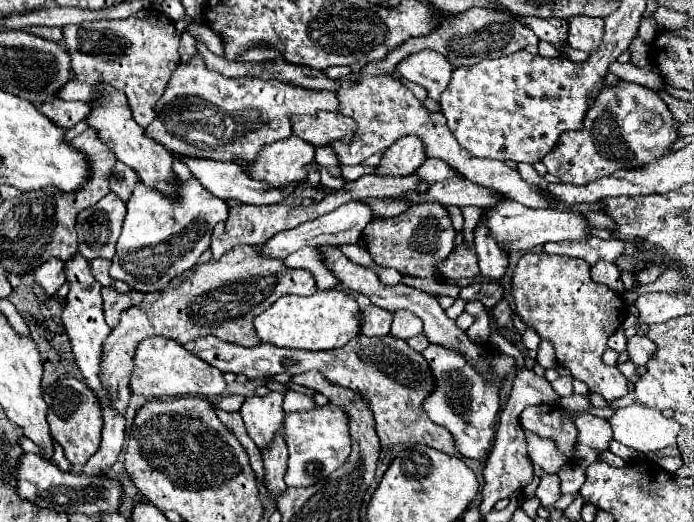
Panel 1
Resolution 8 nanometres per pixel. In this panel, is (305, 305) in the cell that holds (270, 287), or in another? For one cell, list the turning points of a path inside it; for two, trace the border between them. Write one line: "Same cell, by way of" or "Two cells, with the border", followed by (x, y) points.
Two cells, with the border (262, 343), (258, 339), (257, 331), (254, 331), (253, 324), (253, 320), (259, 314), (262, 314), (283, 296), (312, 296), (318, 290)

